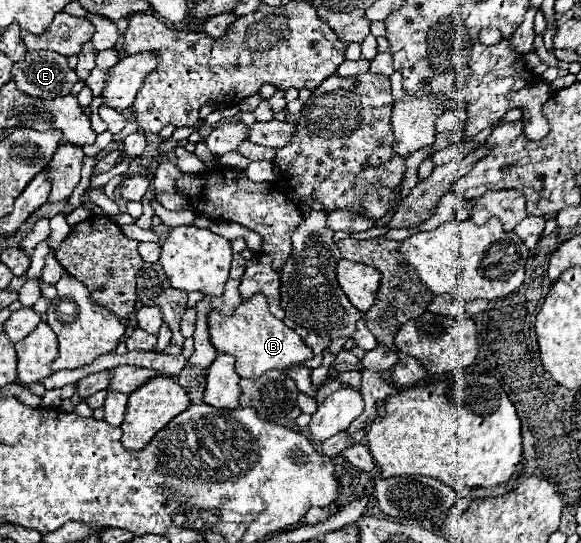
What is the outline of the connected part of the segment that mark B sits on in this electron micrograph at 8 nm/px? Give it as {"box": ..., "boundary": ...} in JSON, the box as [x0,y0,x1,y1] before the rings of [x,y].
{"box":[207,294,313,378],"boundary":[[[255,294],[243,300],[231,316],[223,316],[219,310],[209,310],[207,326],[211,334],[211,344],[215,346],[215,350],[237,358],[237,374],[241,378],[259,378],[261,374],[273,368],[285,370],[313,356],[311,348],[305,346],[301,336],[295,330],[287,328],[281,320],[277,320],[269,312],[269,304],[263,294]]]}

